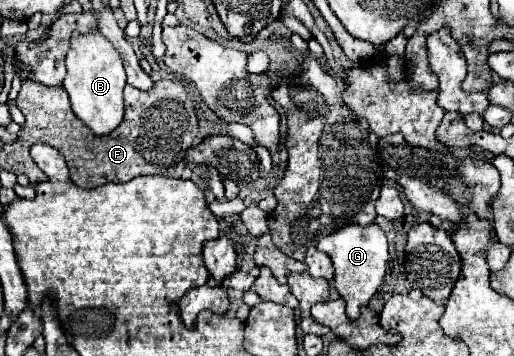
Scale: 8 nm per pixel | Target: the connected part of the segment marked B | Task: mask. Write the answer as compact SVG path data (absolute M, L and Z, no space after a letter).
M99 30L87 34L73 32L65 64L67 64L67 76L63 80L63 88L71 98L71 108L75 116L83 120L97 136L113 132L123 120L125 70L119 52Z

